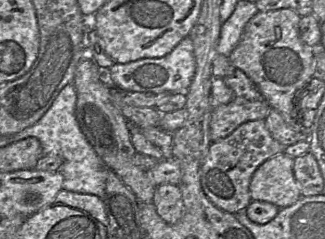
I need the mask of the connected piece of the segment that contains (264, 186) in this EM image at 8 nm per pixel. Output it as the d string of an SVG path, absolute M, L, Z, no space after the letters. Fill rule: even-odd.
M285 152L261 164L250 181L252 201L272 203L279 208L285 208L297 202L301 194L294 177L293 164L294 158Z

